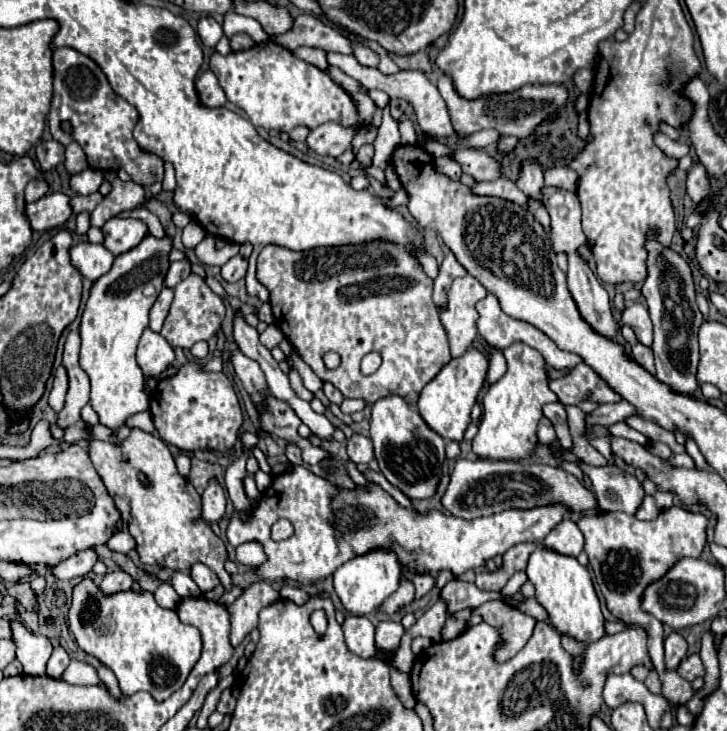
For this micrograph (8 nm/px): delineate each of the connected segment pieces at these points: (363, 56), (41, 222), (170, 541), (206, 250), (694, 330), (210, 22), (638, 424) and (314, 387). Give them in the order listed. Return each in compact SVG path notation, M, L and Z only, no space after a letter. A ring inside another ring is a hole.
M362 43L354 45L352 55L354 55L354 57L356 57L356 61L358 61L360 65L364 65L364 67L378 67L378 61L380 61L378 53L376 53L376 51L372 51L370 47L362 45Z
M48 193L40 201L26 205L26 217L34 231L60 227L70 215L70 197L64 193Z
M132 429L130 437L122 443L90 441L90 459L126 521L126 529L134 537L136 551L144 565L186 571L194 563L204 563L218 575L224 589L232 589L230 575L224 569L228 557L226 545L210 525L200 519L200 495L192 483L178 473L174 457L160 437Z
M206 235L196 247L194 247L194 253L198 257L200 263L204 265L224 265L228 259L232 259L234 255L238 255L238 249L240 245L236 243L226 243L222 249L216 249L214 247L214 237L212 235Z
M648 235L648 253L648 279L642 285L642 295L654 323L652 351L656 359L656 377L676 393L694 395L698 389L698 329L704 319L696 305L692 273L688 263L678 253L656 243L654 235Z
M204 17L198 21L198 35L206 47L214 47L224 33L222 33L222 25L216 23L214 17Z
M636 415L636 417L628 417L626 423L628 423L630 427L634 427L636 431L644 433L650 441L662 441L662 443L666 443L666 445L672 449L672 453L684 453L684 451L686 451L684 445L676 443L672 431L668 431L668 429L664 429L664 427L652 423L652 421L646 421L646 419L642 419L642 417Z
M296 351L292 353L292 357L294 357L294 367L296 367L296 371L298 371L298 375L300 375L304 387L306 387L308 391L312 391L312 393L320 391L324 383L312 373L312 369L308 369L308 365L304 365L304 361L300 361L300 357L296 357Z

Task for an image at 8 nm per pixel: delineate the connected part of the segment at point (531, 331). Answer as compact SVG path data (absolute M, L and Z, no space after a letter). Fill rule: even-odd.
M490 293L484 301L480 301L480 303L476 305L476 309L478 309L478 313L480 313L480 319L478 319L478 333L480 333L480 337L482 337L490 347L502 351L502 349L506 349L506 347L512 345L512 343L526 343L526 345L534 347L536 351L540 351L540 355L544 357L546 365L552 367L552 369L556 369L556 371L570 371L570 369L574 369L578 363L582 363L582 357L580 357L580 355L574 355L574 353L568 353L568 351L558 349L558 345L556 345L548 335L544 335L540 329L536 329L534 325L524 323L524 321L518 321L518 319L512 319L510 315L506 315L506 313L500 309L500 305L498 305L496 295Z

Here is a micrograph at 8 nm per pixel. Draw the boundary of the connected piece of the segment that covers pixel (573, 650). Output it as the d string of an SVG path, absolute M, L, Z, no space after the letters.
M562 635L562 647L574 657L574 669L578 671L578 667L580 667L580 659L582 659L584 643L580 643L580 641L572 641L572 637L564 637L564 635Z

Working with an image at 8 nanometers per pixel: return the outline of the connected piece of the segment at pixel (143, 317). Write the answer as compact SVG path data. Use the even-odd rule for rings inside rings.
M148 235L136 249L118 255L112 269L92 285L88 303L82 311L80 367L90 379L90 405L100 423L114 435L126 425L128 417L148 411L144 377L136 365L136 345L142 331L148 327L148 311L164 287L170 249L170 237L156 239Z

